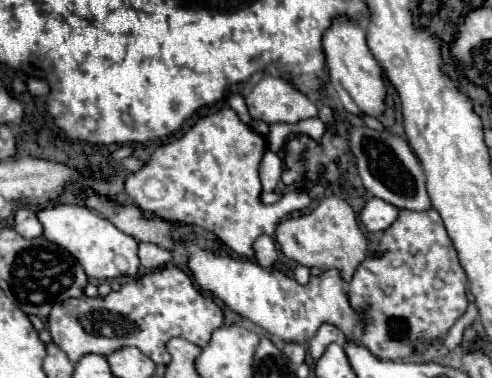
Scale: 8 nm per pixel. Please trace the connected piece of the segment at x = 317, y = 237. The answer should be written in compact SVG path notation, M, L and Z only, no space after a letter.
M336 195L324 197L320 205L308 215L282 221L276 227L276 241L288 259L294 259L306 267L318 267L322 271L336 267L340 269L346 283L350 283L354 271L364 259L376 255L376 245L360 231L352 207Z

